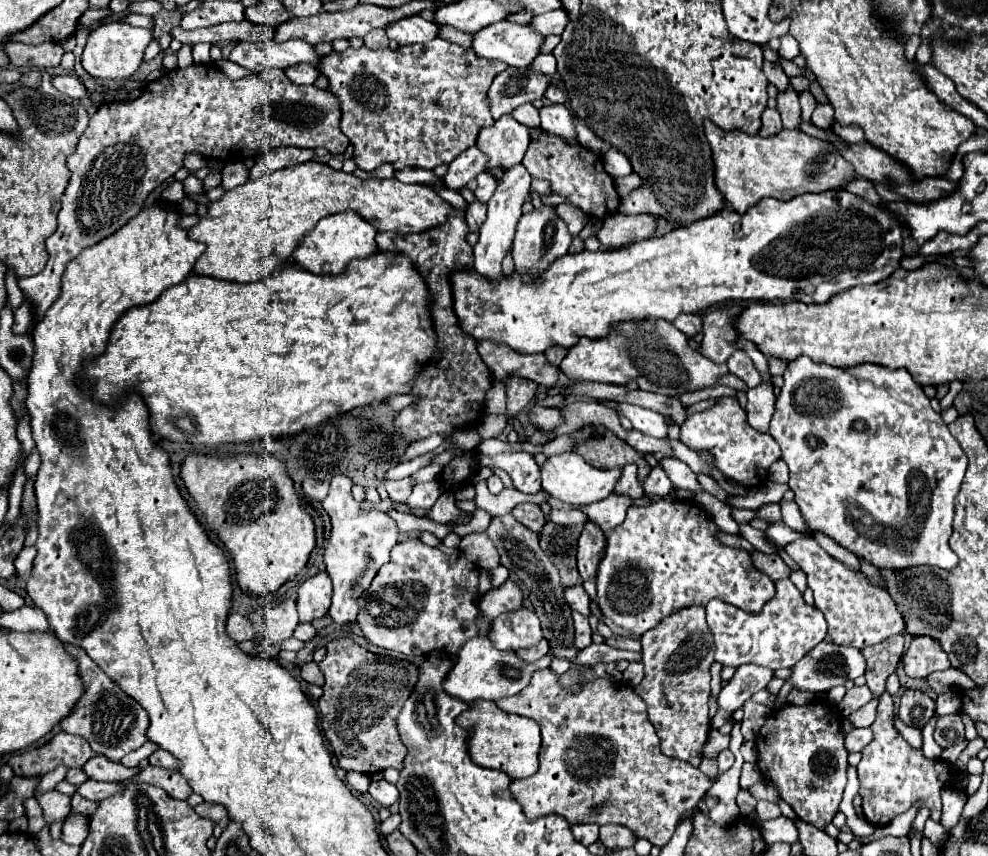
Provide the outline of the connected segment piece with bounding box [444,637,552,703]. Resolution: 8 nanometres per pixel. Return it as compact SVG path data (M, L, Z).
M474 637L456 655L456 665L448 673L444 689L446 689L448 695L458 697L466 703L474 703L478 699L496 701L500 697L510 697L510 695L520 693L530 683L532 673L550 667L550 661L552 661L552 657L546 655L546 657L534 661L534 663L526 663L514 651L496 649L494 643L490 643L488 637Z

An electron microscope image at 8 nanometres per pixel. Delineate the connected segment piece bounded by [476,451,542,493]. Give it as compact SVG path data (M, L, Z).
M476 453L478 463L486 467L500 467L504 469L512 483L514 489L522 493L538 493L540 487L540 467L536 465L534 457L530 453L500 453L500 455L482 455Z

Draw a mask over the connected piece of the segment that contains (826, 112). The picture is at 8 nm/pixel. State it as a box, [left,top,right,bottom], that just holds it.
[812,103,834,129]

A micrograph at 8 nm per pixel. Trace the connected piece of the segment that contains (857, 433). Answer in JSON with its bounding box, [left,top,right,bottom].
[770,355,968,571]

